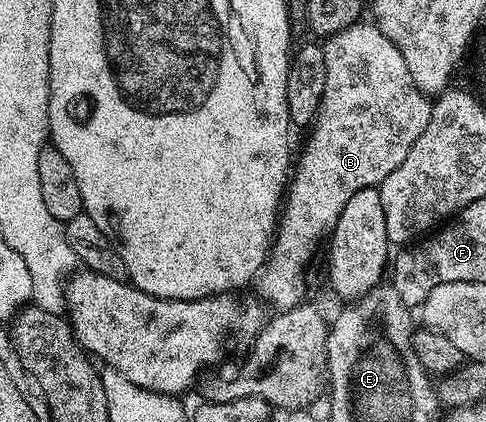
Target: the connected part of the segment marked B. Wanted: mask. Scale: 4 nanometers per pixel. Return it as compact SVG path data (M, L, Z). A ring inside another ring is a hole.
M360 21L335 35L328 35L322 48L325 53L323 103L310 132L311 137L303 152L300 155L298 152L267 261L253 283L253 287L259 290L258 298L264 304L272 303L279 313L293 309L308 298L307 262L311 259L311 246L315 239L322 235L323 238L330 236L337 225L337 217L341 217L341 209L345 209L353 193L378 187L389 173L393 173L393 169L397 169L397 165L405 161L405 157L409 157L409 149L413 149L417 137L425 133L425 125L429 125L431 116L432 100L417 87L417 81L413 81L413 73L409 73L409 65L405 65L401 49L397 49L397 45L393 45L393 41L389 41L374 22Z

